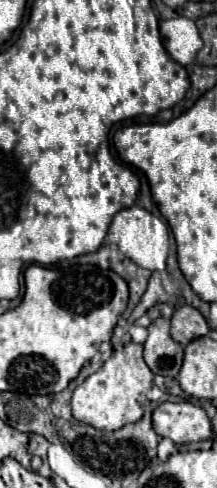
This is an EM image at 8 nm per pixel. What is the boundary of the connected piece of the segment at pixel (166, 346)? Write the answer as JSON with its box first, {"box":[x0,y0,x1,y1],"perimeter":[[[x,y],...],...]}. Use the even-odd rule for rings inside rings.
{"box":[144,318,184,376],"perimeter":[[[156,318],[148,326],[148,340],[144,342],[144,360],[154,374],[178,376],[184,350],[170,336],[170,320]]]}

